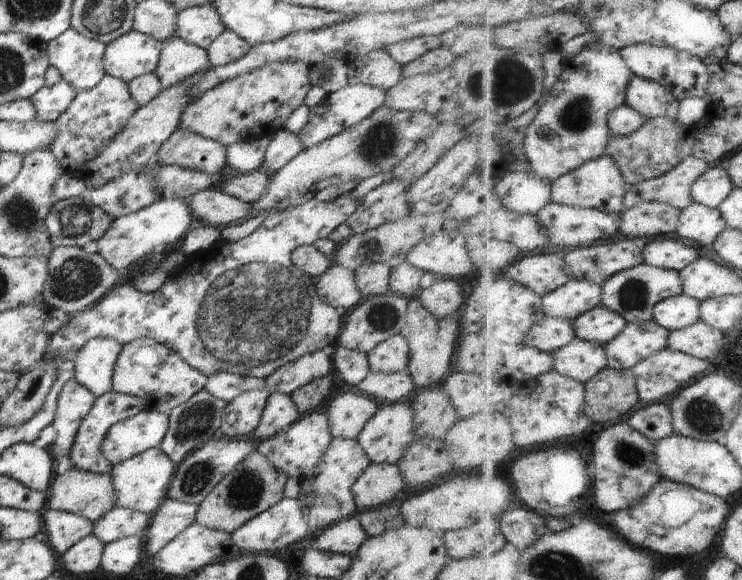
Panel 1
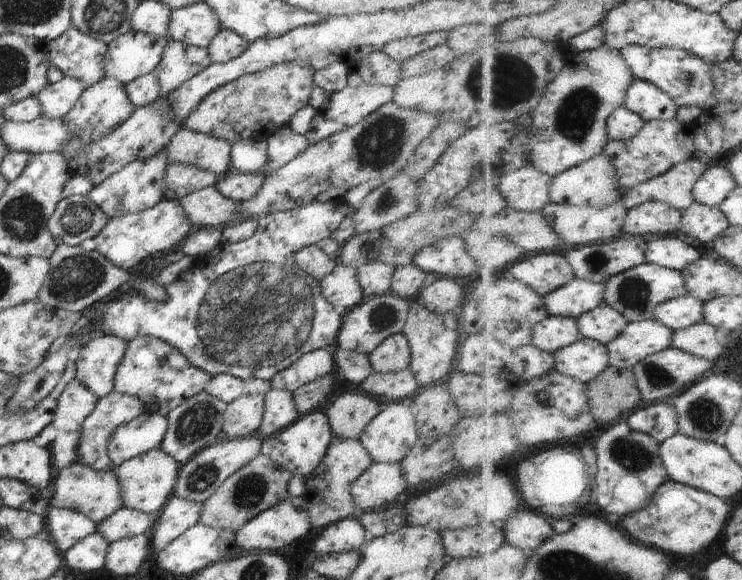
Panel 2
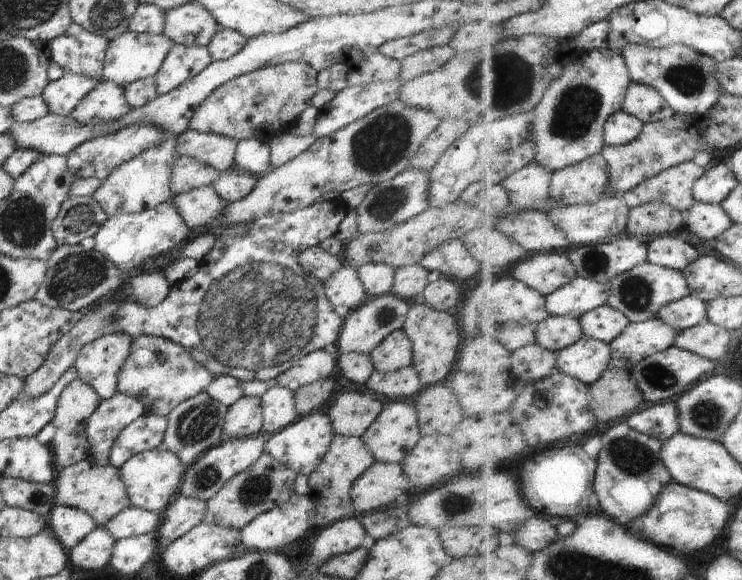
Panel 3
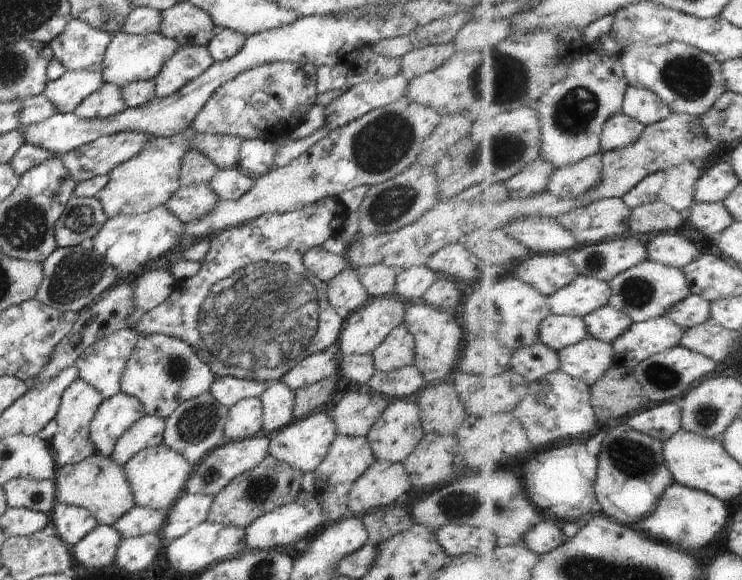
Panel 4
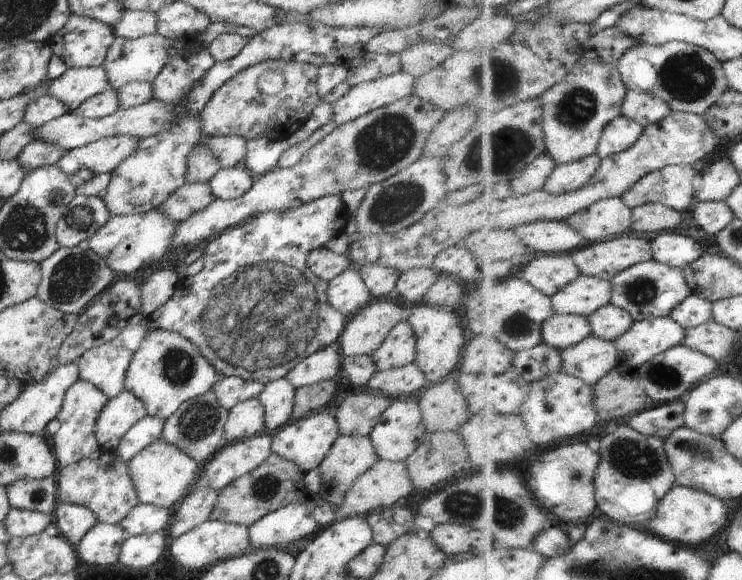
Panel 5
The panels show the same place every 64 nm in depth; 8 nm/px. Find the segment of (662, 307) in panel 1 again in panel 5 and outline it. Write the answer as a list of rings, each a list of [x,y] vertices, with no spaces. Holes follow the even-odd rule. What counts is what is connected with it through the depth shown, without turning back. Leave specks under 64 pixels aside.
[[[691,295],[683,304],[672,312],[672,318],[682,324],[684,328],[690,330],[693,327],[707,324],[714,321],[715,303],[708,300],[707,297]]]

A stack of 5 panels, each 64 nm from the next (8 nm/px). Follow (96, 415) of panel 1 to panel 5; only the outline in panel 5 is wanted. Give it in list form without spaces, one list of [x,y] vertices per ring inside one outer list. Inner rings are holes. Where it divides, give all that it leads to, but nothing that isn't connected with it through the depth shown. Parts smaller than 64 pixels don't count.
[[[124,391],[116,398],[109,399],[94,428],[94,436],[100,444],[100,449],[115,452],[126,432],[147,415],[144,402],[132,392]]]

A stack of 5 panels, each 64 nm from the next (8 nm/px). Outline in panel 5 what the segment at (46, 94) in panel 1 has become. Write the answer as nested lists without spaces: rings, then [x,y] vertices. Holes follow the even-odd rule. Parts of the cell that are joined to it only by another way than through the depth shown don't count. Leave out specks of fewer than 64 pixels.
[[[103,67],[72,68],[50,81],[47,95],[60,100],[66,110],[74,111],[82,102],[112,88]]]

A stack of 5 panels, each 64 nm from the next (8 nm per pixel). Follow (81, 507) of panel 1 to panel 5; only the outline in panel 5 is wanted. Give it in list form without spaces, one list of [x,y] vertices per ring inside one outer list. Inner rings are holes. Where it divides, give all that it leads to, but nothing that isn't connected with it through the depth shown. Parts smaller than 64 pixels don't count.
[[[100,449],[92,457],[58,470],[56,480],[58,502],[87,507],[100,523],[119,524],[139,504],[134,482],[128,476],[128,464],[114,451]]]

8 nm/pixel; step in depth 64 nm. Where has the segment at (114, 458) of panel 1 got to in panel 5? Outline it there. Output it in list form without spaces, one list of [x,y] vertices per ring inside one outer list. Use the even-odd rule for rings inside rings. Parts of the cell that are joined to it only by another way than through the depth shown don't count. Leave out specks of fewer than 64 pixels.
[[[147,415],[126,432],[126,436],[121,439],[122,442],[116,448],[115,454],[118,454],[120,460],[128,463],[138,452],[163,439],[163,427],[164,421]]]

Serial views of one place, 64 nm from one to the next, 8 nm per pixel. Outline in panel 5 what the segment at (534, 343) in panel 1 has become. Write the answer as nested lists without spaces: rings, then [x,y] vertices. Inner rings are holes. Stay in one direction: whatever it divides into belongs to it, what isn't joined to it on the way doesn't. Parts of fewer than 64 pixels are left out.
[[[556,313],[544,324],[544,343],[566,351],[594,335],[592,320],[578,314]]]

